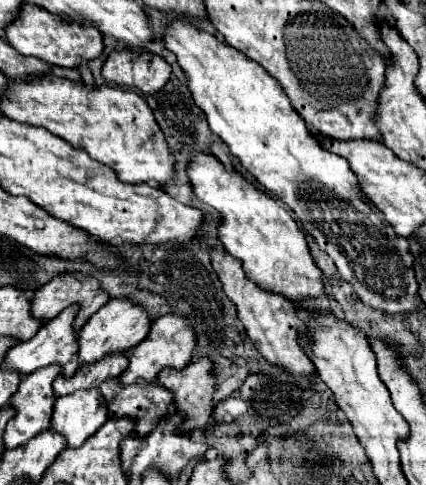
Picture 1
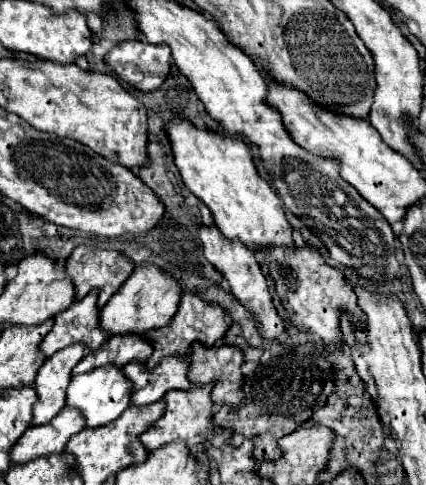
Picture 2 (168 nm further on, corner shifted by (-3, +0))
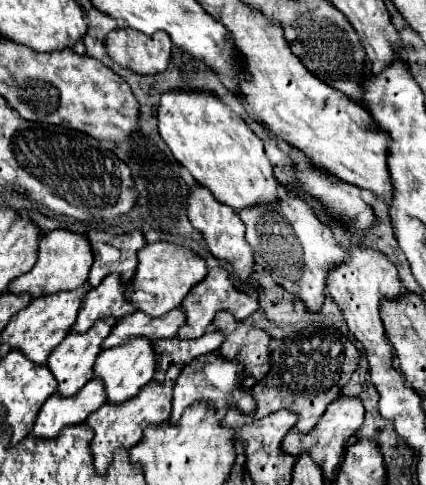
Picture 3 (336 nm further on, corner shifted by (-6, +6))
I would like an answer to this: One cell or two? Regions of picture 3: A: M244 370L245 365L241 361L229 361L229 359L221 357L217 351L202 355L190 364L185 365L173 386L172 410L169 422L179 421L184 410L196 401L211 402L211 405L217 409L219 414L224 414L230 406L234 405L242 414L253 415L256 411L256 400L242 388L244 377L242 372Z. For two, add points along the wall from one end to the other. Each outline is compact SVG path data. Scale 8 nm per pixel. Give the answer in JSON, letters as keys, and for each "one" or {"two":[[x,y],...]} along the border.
{"A":"one"}

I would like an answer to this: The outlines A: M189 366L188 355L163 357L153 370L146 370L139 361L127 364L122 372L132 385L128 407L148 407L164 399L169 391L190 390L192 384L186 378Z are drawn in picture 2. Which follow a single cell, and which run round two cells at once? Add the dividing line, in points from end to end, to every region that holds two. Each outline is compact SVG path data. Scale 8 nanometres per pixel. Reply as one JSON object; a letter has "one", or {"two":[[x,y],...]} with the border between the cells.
{"A":"one"}

